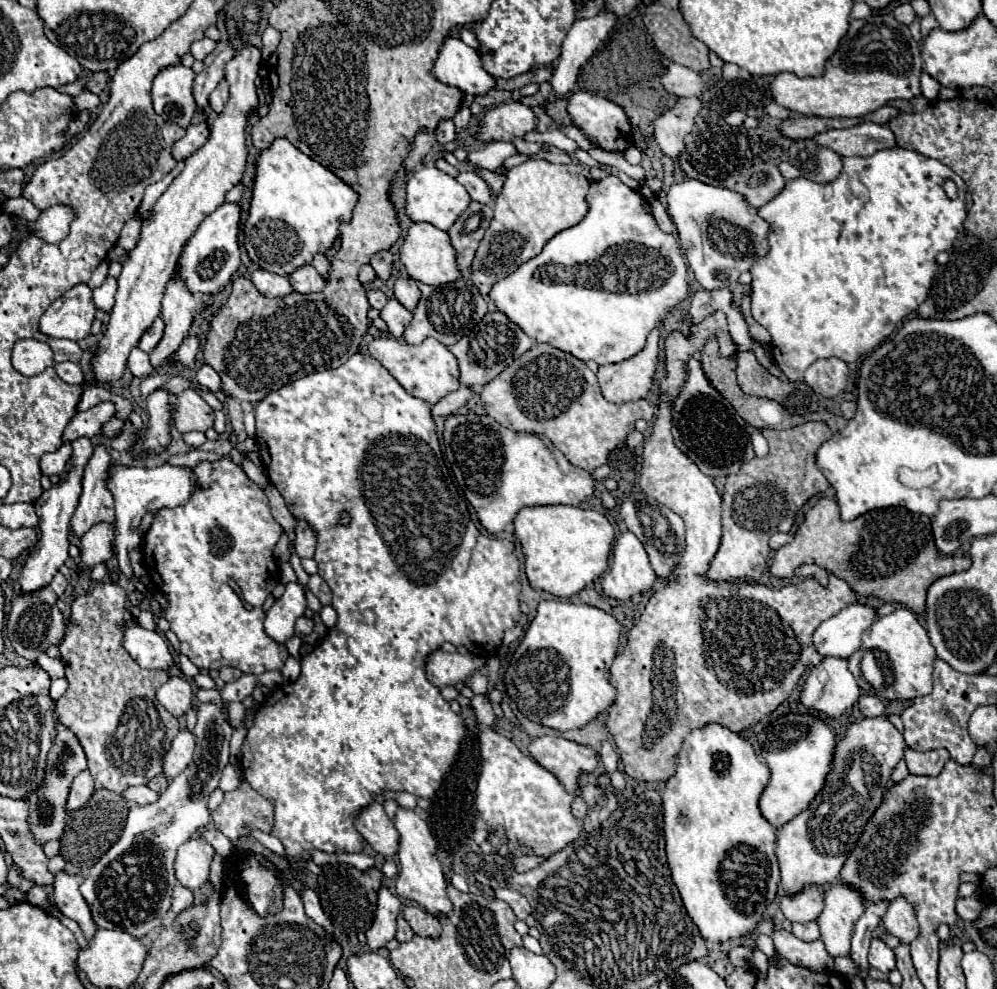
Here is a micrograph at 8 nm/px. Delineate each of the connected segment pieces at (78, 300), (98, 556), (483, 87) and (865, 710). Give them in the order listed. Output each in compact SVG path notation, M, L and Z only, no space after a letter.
M79 283L69 291L65 291L59 303L55 301L44 312L39 329L50 337L79 341L89 335L93 319L95 307L91 303L91 287L87 283Z
M97 523L81 539L79 571L91 571L95 565L105 563L115 553L115 523Z
M457 37L443 39L431 75L441 83L471 95L485 95L495 87L495 79L483 69L479 53Z
M863 695L859 699L859 711L865 715L865 717L879 717L879 715L885 715L885 703L875 697L875 695Z

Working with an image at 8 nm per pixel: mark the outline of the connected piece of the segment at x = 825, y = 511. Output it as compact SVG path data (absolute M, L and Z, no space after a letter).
M823 497L805 513L793 541L775 551L769 575L791 579L795 569L805 563L825 567L827 573L845 579L845 583L863 597L877 597L899 605L905 603L907 609L923 615L931 583L945 575L965 571L971 565L971 559L937 555L931 521L925 515L911 513L903 507L891 507L875 509L853 521L841 521L835 499Z

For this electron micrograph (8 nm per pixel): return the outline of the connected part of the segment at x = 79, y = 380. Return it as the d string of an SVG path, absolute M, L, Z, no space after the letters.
M67 361L65 363L57 363L55 371L69 385L83 385L83 381L85 381L83 373L81 373L81 367L75 365L75 363L67 363Z

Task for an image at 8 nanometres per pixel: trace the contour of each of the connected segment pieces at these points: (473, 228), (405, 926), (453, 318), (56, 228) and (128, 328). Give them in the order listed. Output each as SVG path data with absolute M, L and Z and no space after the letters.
M471 203L463 215L455 221L455 225L447 231L451 237L451 245L455 247L457 267L463 273L463 277L471 275L471 263L475 257L475 251L483 239L485 229L489 227L489 221L493 217L493 209L481 203Z
M399 915L399 917L397 917L397 935L395 935L395 939L397 939L399 943L405 943L405 941L409 941L413 935L415 935L415 933L413 933L413 929L409 927L409 923L403 919L403 915Z
M457 279L439 287L417 283L417 287L421 289L421 299L413 311L413 321L407 325L403 335L409 345L417 345L427 337L435 337L439 343L449 347L467 335L487 313L487 301L481 297L475 285L467 283L467 279Z
M55 205L45 213L41 213L35 223L29 223L29 231L45 239L47 243L59 243L69 233L71 219L73 219L71 209Z
M225 17L227 39L235 39L235 59L225 67L225 79L231 87L231 99L225 105L225 111L217 115L207 143L185 161L185 169L171 181L167 191L157 199L147 219L143 219L141 235L135 249L127 251L127 257L121 261L123 269L117 279L117 295L107 323L107 333L99 339L99 349L91 361L91 371L97 381L117 381L123 375L129 351L139 343L141 335L161 313L161 299L167 287L167 281L175 273L177 259L183 251L187 239L197 231L199 223L211 215L217 207L223 205L225 195L233 189L247 161L245 149L245 123L249 113L257 107L257 71L261 63L261 51L251 45L245 33L237 27L233 17Z

